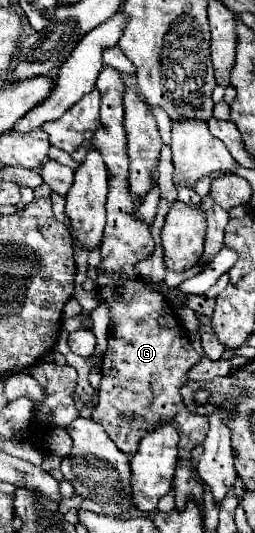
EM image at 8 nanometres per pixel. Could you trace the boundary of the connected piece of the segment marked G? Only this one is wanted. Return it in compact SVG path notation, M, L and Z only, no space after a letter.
M104 65L102 67L102 71L100 71L100 75L98 75L98 81L96 81L96 87L100 89L100 93L102 93L102 105L100 105L100 121L102 121L102 125L100 125L100 129L94 133L94 137L92 137L92 141L90 141L90 145L92 147L96 147L96 149L100 149L100 153L102 153L102 157L104 157L104 163L106 163L106 167L108 167L108 177L110 177L110 191L108 191L108 203L106 203L106 211L108 211L108 221L106 221L106 229L104 229L104 239L102 239L102 247L100 247L100 251L102 251L102 263L100 263L100 273L98 273L98 297L104 301L104 303L108 303L110 305L110 335L108 335L108 349L106 349L106 353L104 353L104 357L102 357L102 365L100 365L100 373L104 375L102 377L102 383L100 383L100 389L98 389L98 403L96 403L96 409L92 411L92 419L96 421L96 423L100 423L102 427L104 427L104 431L108 433L108 437L112 437L112 441L116 443L116 447L120 447L120 451L124 451L124 453L134 453L136 449L138 449L138 443L140 443L140 439L146 435L146 433L150 433L160 421L168 421L168 423L172 423L176 429L178 429L178 433L180 433L180 461L178 461L178 467L176 467L176 477L174 477L174 489L176 489L176 509L184 509L184 505L186 505L186 501L188 499L196 499L198 501L198 505L200 505L200 511L204 511L204 507L202 507L202 487L200 487L200 483L192 477L192 469L190 469L190 451L198 445L198 443L202 443L204 441L204 437L206 437L206 431L208 431L208 417L206 415L196 415L196 413L192 413L192 411L188 411L186 409L186 405L184 405L184 399L182 399L182 395L180 395L180 389L182 389L182 385L188 381L188 371L200 361L200 355L194 351L194 347L190 345L190 339L188 339L188 333L180 327L180 323L178 323L178 319L176 319L176 313L174 313L174 309L170 307L170 303L164 299L164 295L162 293L156 293L156 291L150 291L150 289L146 289L144 287L144 283L139 277L139 273L134 271L134 263L138 263L140 259L144 259L144 257L148 257L152 251L154 251L154 241L152 241L152 235L150 235L150 227L146 225L146 223L142 223L142 221L136 221L136 219L132 219L130 217L130 213L140 205L136 199L132 199L130 197L130 193L128 193L128 155L126 155L126 133L124 133L124 125L122 125L122 121L124 121L124 91L126 91L126 85L124 85L124 79L122 79L122 73L118 71L118 69L114 69L114 67L110 67L110 65Z

